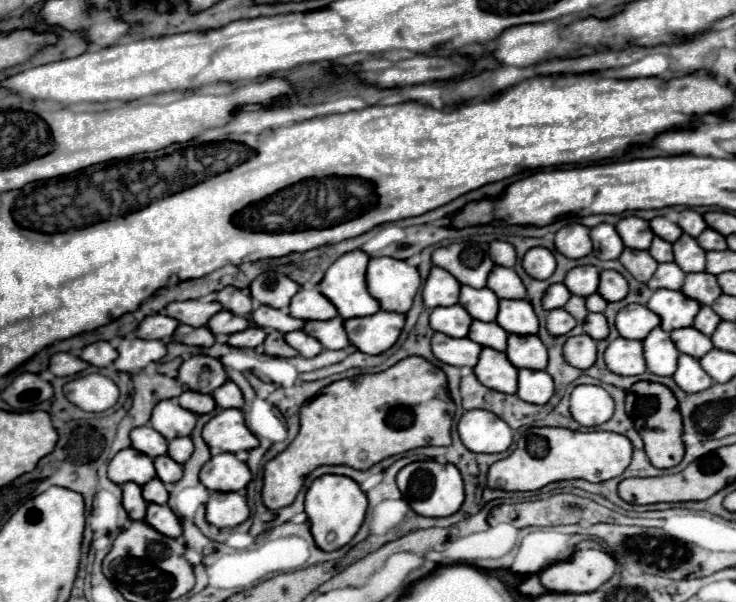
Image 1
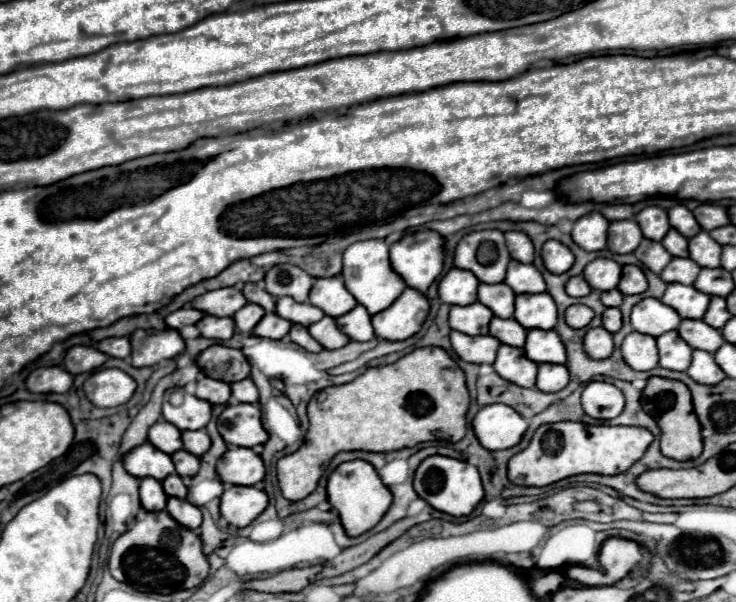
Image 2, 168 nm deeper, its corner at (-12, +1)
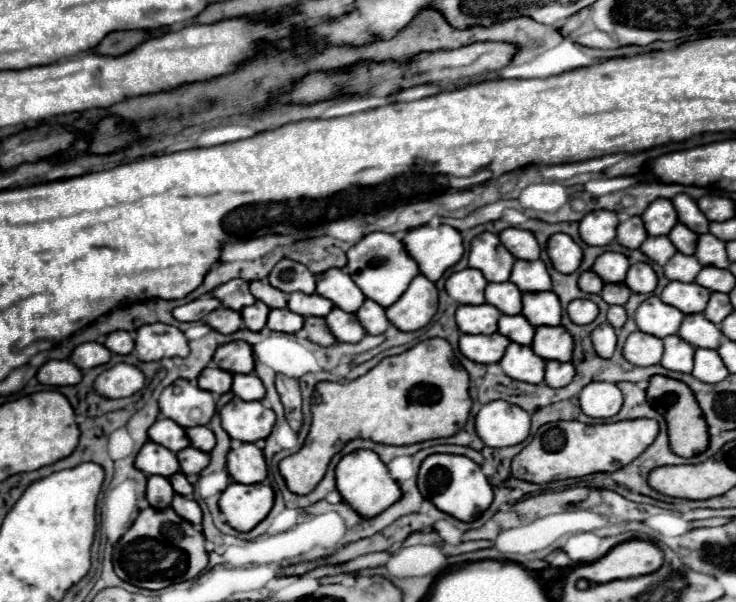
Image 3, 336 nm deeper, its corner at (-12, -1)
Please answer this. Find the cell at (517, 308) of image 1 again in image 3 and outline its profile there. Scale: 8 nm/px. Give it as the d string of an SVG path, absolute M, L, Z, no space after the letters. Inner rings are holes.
M542 291L542 293L524 293L522 295L522 315L530 321L530 325L560 325L560 301L556 293Z

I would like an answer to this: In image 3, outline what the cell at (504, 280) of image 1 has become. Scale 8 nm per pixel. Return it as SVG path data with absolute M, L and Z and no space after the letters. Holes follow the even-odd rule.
M536 259L536 261L516 261L510 281L514 285L518 285L520 291L550 291L552 289L552 281L550 275L546 271L544 261Z

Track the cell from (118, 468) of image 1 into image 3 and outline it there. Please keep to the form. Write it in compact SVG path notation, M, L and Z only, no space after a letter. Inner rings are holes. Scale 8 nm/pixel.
M148 441L138 457L136 457L136 467L144 471L146 475L162 475L162 477L172 477L174 473L180 471L180 463L176 459L176 453L168 451L166 447Z

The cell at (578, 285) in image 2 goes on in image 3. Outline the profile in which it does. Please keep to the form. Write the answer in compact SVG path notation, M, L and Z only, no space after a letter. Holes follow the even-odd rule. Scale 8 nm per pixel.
M586 271L580 275L580 281L578 281L580 289L586 291L586 293L600 293L602 287L604 287L604 281L594 273L594 271Z

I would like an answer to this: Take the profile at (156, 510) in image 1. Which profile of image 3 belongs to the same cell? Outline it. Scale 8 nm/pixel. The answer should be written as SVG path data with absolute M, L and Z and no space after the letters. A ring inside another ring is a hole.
M174 495L172 499L172 509L184 517L190 523L202 523L202 509L200 505L192 499L192 497L184 497L184 495Z

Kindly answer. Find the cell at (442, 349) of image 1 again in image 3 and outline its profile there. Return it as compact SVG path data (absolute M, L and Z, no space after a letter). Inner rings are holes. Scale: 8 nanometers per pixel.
M492 333L488 337L484 335L462 335L460 337L462 355L466 355L468 359L476 363L484 363L484 365L498 363L508 345L510 345L508 337L500 333Z

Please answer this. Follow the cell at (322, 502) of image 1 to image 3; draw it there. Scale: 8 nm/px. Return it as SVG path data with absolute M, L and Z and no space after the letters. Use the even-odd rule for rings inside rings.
M358 449L340 459L336 465L336 485L342 499L352 505L352 509L356 509L362 517L376 517L402 497L398 481L390 477L384 461L370 449Z

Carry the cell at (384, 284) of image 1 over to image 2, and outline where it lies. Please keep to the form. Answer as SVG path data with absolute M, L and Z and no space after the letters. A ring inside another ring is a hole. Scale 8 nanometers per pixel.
M418 231L390 245L392 269L404 279L406 287L426 293L442 273L444 239L436 231Z

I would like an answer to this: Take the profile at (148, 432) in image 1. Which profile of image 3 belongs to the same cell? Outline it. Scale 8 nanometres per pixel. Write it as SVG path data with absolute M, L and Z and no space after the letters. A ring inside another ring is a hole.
M156 419L156 423L148 429L148 435L154 443L164 445L172 453L178 453L190 445L186 429L176 425L172 419Z

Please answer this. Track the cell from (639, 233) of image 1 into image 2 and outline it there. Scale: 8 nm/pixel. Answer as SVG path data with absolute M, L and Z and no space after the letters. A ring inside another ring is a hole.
M646 207L636 215L636 223L642 229L642 235L652 241L662 241L664 235L670 231L668 215L660 207Z

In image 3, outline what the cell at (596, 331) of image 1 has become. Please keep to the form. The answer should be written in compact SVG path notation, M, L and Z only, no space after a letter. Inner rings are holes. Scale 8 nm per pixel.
M612 305L608 309L608 321L612 327L622 327L626 323L626 309L622 305Z

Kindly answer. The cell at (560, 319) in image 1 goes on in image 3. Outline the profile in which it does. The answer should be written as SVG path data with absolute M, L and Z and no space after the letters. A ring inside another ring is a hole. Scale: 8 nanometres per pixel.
M576 299L568 305L568 315L574 323L578 325L586 325L586 323L592 323L598 315L598 307L596 303L592 303L590 299Z

